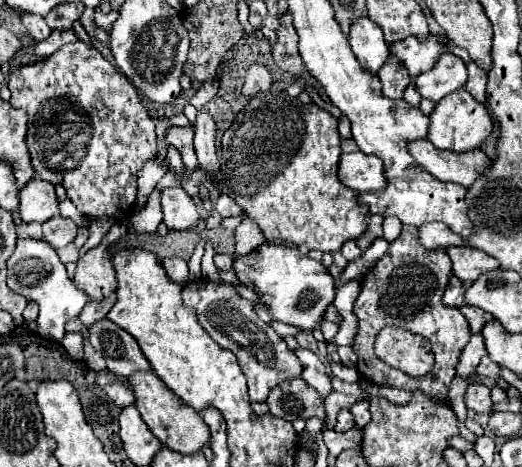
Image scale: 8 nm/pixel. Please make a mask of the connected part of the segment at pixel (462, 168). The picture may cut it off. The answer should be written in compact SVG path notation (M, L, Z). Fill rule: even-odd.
M428 140L408 142L406 148L410 150L410 156L418 162L418 166L428 170L434 178L456 182L462 186L470 186L490 164L490 158L484 156L480 150L458 154L454 150L438 150Z

